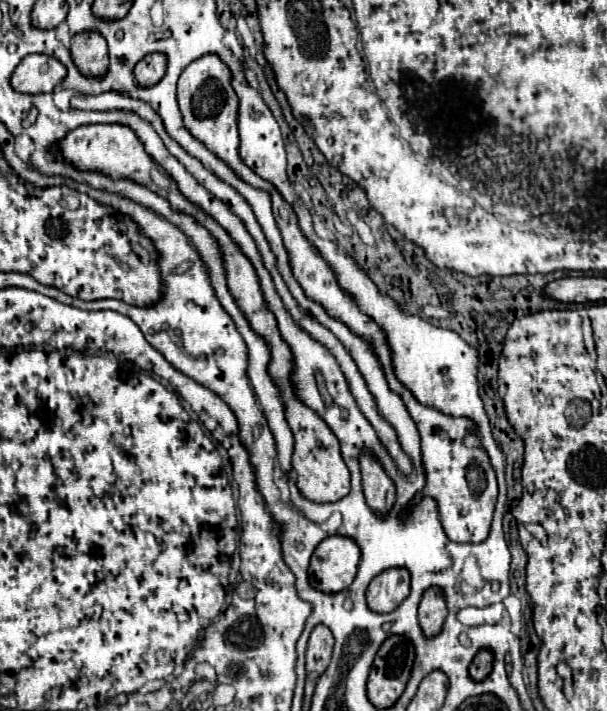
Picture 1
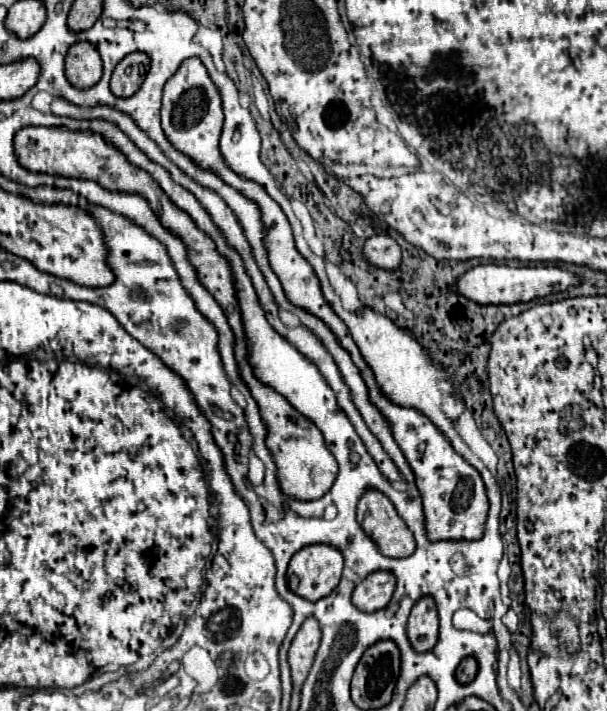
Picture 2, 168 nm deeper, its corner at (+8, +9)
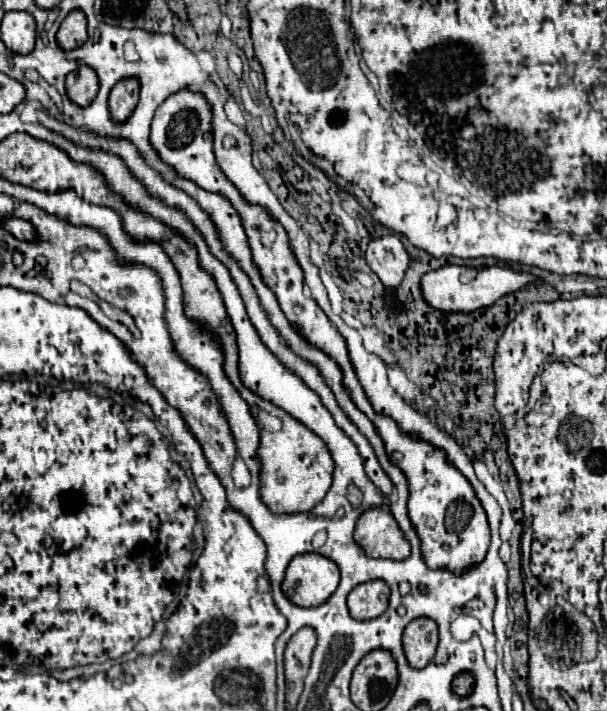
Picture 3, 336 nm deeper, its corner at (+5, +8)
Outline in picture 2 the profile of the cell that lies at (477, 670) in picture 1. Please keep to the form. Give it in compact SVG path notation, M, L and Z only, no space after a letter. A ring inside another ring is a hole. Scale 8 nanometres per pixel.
M466 657L466 659L460 661L460 665L458 665L458 669L456 669L456 679L458 679L460 683L470 683L470 681L476 677L476 673L478 673L478 663L476 663L476 659L474 659L474 657Z

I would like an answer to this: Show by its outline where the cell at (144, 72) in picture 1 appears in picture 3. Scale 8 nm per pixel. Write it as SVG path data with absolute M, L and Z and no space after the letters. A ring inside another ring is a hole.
M135 78L121 80L109 94L109 114L115 122L125 122L139 100L139 82Z

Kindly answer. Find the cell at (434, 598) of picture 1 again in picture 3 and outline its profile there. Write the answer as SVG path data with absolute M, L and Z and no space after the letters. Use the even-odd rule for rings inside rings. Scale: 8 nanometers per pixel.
M417 618L403 632L403 650L411 668L425 668L437 648L437 624L431 618Z

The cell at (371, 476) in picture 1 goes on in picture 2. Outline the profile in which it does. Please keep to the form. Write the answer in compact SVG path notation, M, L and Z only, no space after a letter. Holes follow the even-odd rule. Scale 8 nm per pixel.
M368 489L358 501L358 523L388 557L406 557L416 543L392 501L376 489Z

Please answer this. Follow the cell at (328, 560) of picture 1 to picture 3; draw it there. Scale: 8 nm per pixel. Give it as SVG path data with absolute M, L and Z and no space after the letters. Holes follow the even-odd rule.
M321 554L295 556L285 572L283 594L297 606L319 606L339 586L339 568Z

